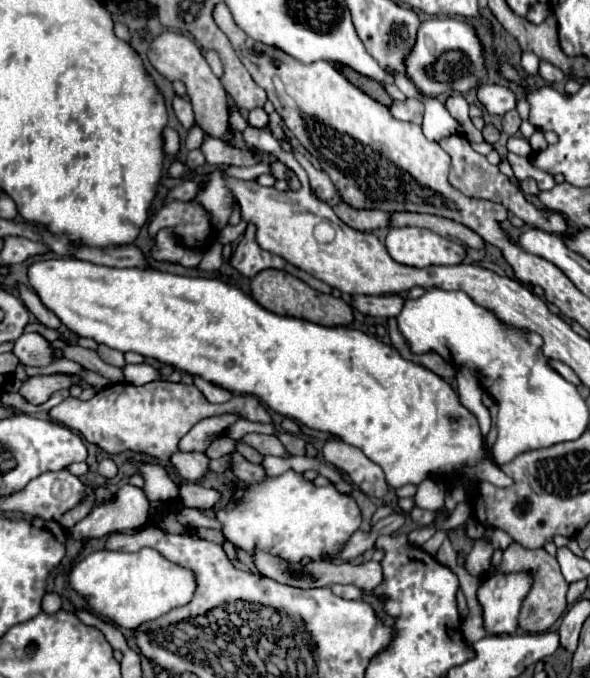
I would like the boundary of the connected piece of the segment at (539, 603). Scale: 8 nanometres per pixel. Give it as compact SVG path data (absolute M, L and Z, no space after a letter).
M512 542L504 554L502 554L502 564L500 564L502 572L516 572L516 570L532 570L536 574L536 580L532 584L530 594L526 596L522 610L520 610L520 628L528 634L540 634L546 632L566 610L566 592L568 592L568 582L564 580L562 572L560 572L560 564L554 556L550 556L544 548L538 550L528 550L524 546L520 546L518 542Z

